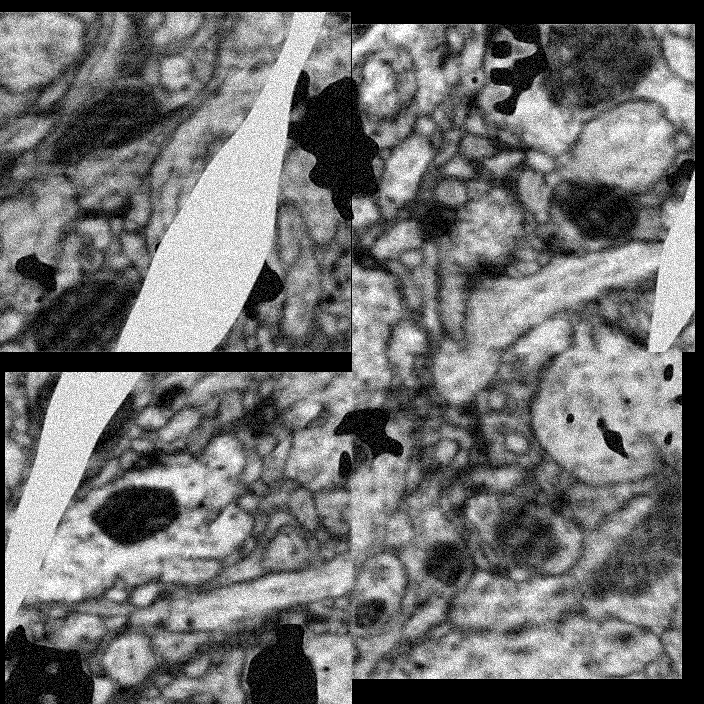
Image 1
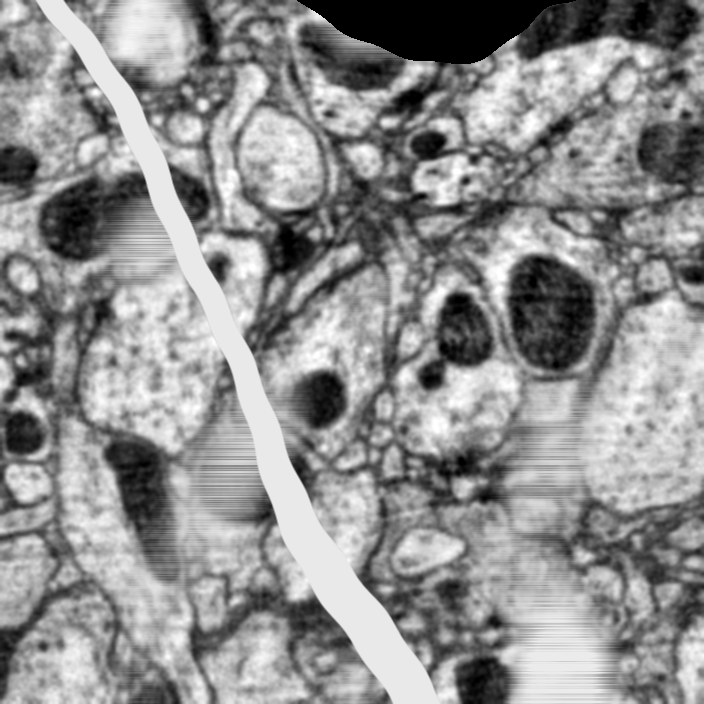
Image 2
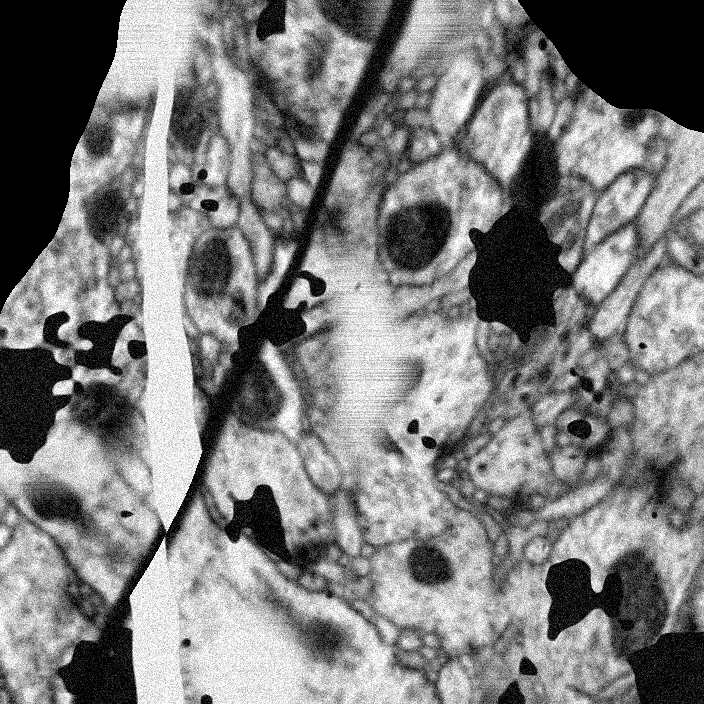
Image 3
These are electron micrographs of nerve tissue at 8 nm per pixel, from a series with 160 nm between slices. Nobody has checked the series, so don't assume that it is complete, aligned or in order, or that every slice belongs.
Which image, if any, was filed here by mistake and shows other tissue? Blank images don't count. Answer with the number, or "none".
3

